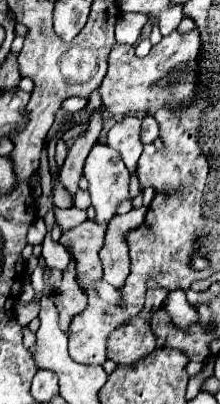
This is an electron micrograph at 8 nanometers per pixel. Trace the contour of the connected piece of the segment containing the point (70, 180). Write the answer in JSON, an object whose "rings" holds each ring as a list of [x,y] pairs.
{"rings":[[[92,115],[90,123],[88,123],[88,131],[78,137],[74,141],[74,145],[70,147],[68,151],[68,157],[60,169],[60,175],[58,175],[58,181],[60,185],[74,197],[76,191],[78,191],[78,181],[82,179],[82,171],[84,171],[84,159],[88,157],[90,149],[94,147],[96,139],[98,139],[98,133],[102,129],[102,119],[100,115]]]}

